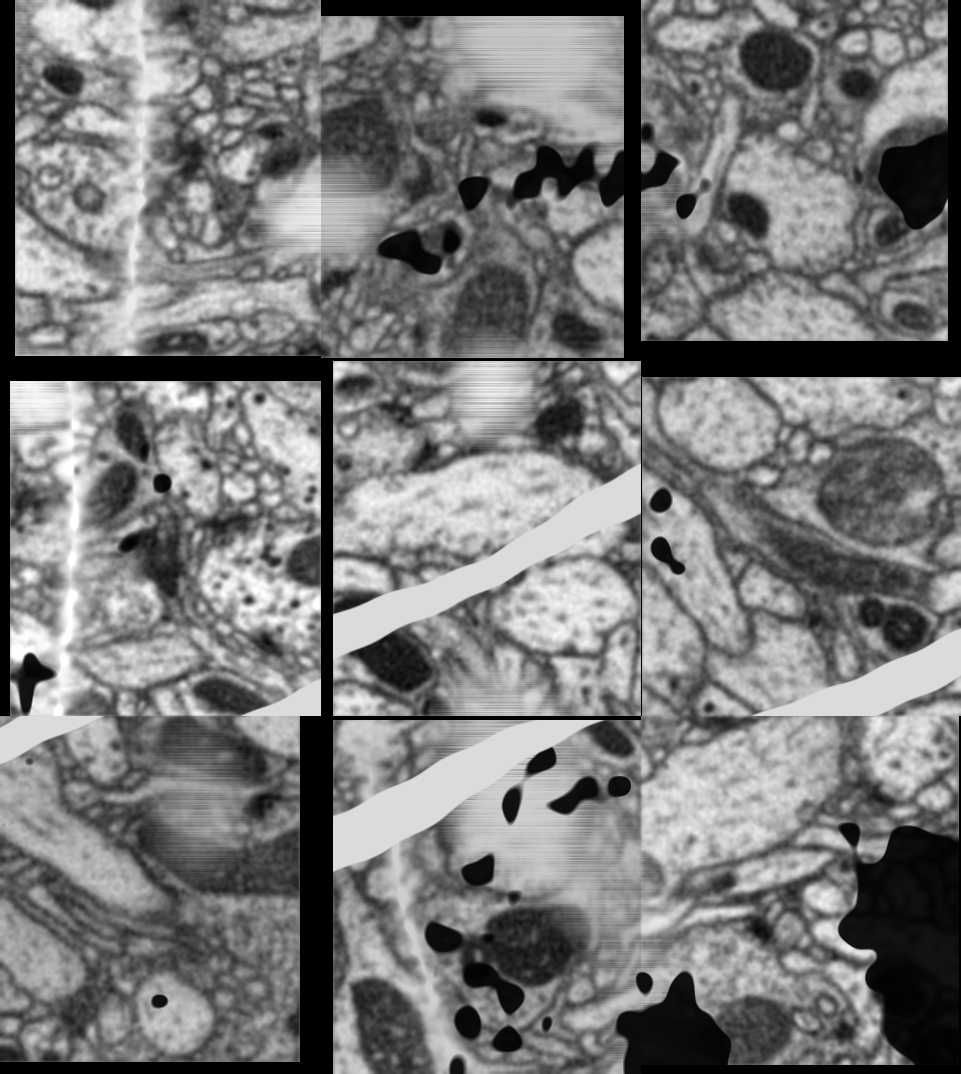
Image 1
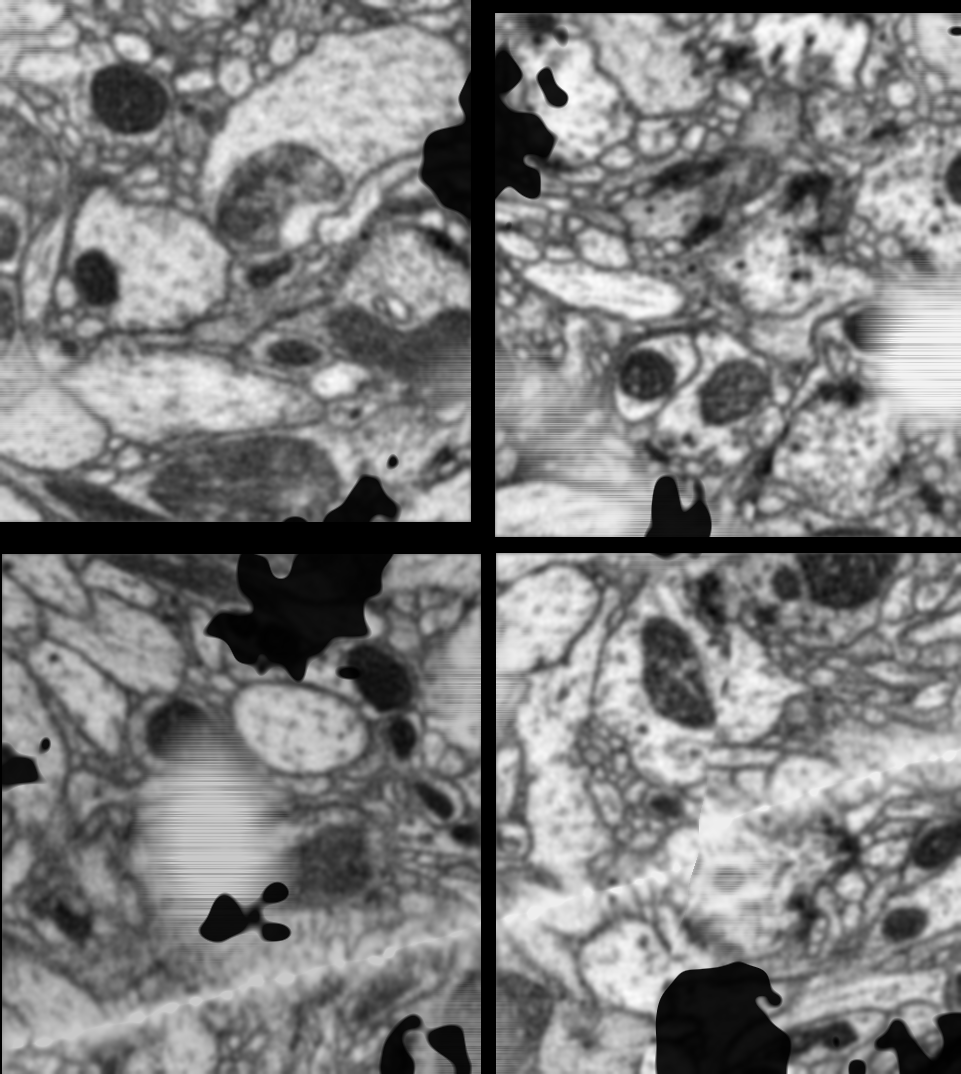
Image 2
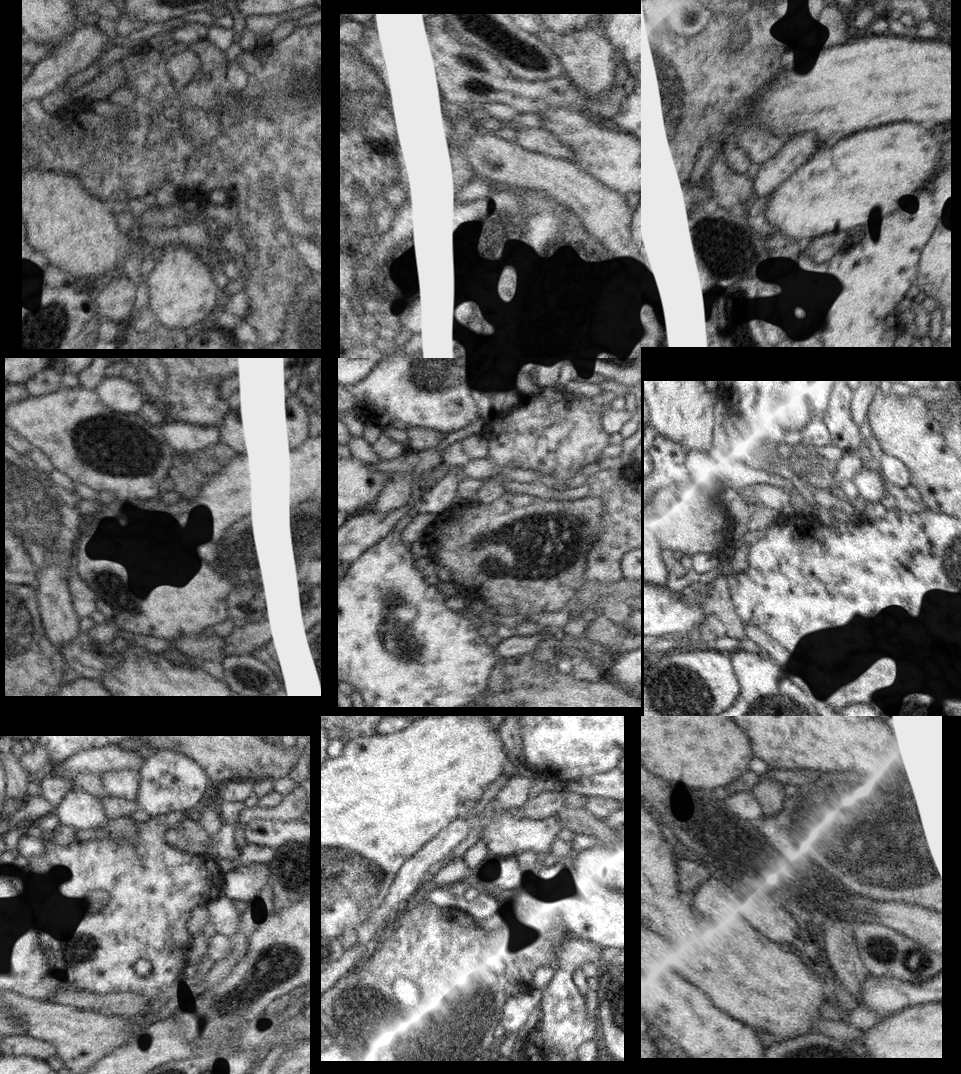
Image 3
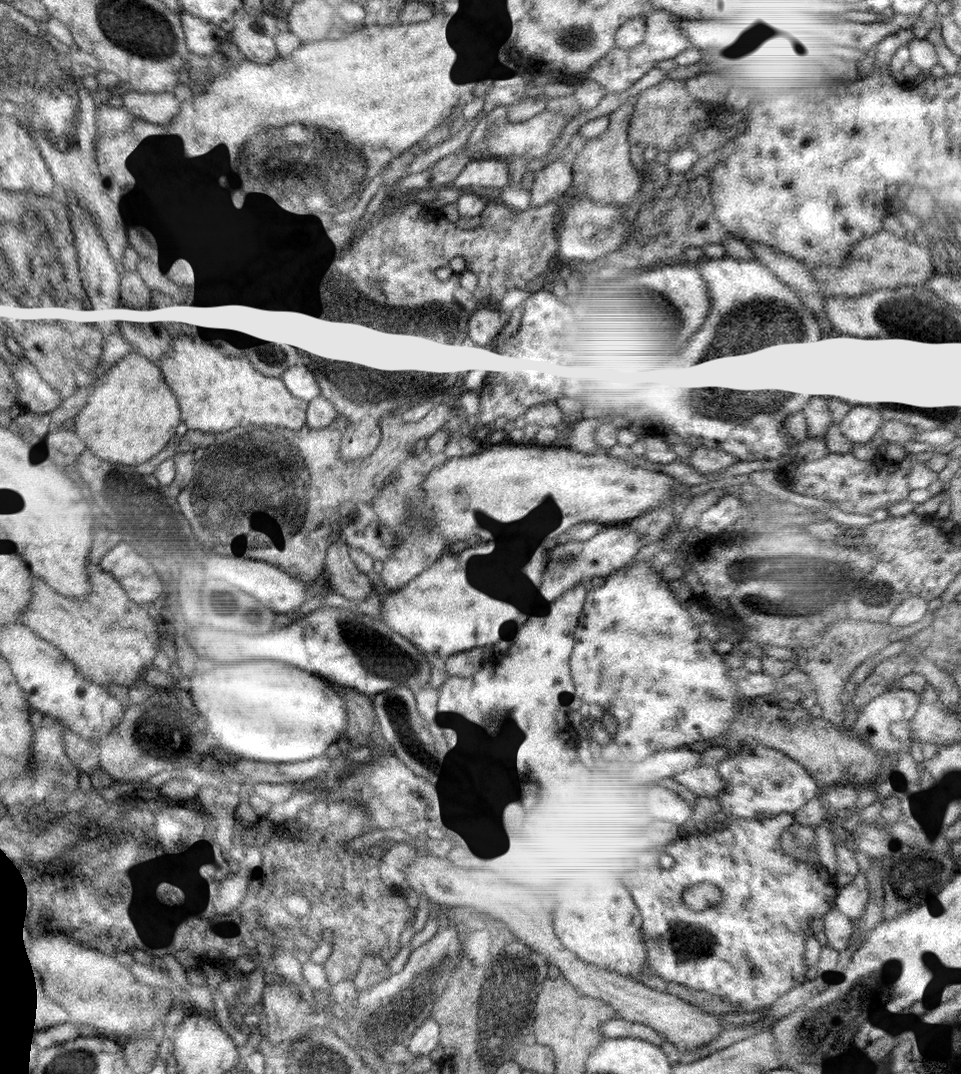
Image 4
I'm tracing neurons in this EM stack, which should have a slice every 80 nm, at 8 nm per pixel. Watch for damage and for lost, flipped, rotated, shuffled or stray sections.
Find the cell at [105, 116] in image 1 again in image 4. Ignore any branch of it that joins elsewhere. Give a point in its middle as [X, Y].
[663, 804]

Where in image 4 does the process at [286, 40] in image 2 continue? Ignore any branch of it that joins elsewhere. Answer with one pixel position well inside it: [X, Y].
[307, 21]

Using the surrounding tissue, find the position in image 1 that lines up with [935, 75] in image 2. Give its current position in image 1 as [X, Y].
[274, 471]

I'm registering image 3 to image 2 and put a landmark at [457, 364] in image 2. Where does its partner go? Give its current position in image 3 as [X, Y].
[463, 1026]

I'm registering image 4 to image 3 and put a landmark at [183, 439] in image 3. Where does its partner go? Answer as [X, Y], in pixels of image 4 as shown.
[200, 34]

